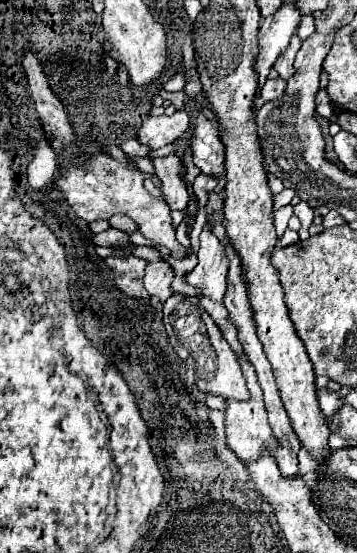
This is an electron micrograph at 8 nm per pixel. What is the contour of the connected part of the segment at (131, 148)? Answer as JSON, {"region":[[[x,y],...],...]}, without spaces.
{"region":[[[127,140],[127,142],[121,146],[121,150],[123,150],[127,156],[139,156],[139,158],[149,158],[149,160],[151,160],[151,154],[153,154],[153,150],[145,148],[145,146],[139,144],[137,140]]]}

